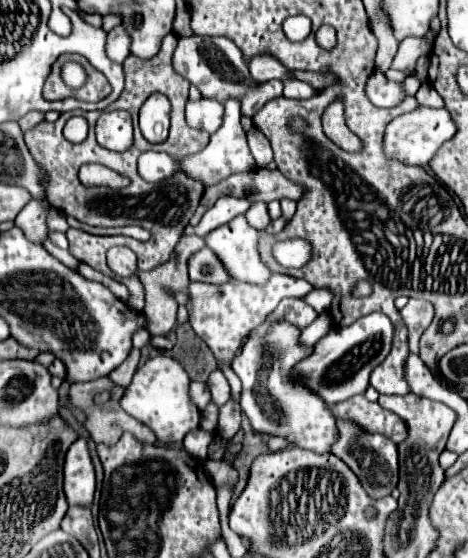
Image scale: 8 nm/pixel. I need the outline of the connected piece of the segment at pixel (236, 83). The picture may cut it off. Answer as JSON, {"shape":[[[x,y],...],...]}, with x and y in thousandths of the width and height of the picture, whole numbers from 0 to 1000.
{"shape":[[[419,61],[402,68],[385,68],[372,90],[368,118],[372,125],[380,125],[389,140],[397,140],[410,154],[419,154],[436,176],[453,176],[466,183],[479,183],[487,176],[509,176],[517,190],[517,204],[530,211],[538,211],[581,176],[603,172],[598,143],[547,147],[534,136],[517,90],[487,68],[466,68],[466,65],[453,68],[453,65],[419,65]]]}

